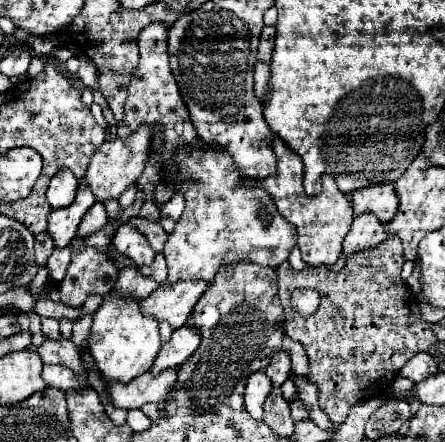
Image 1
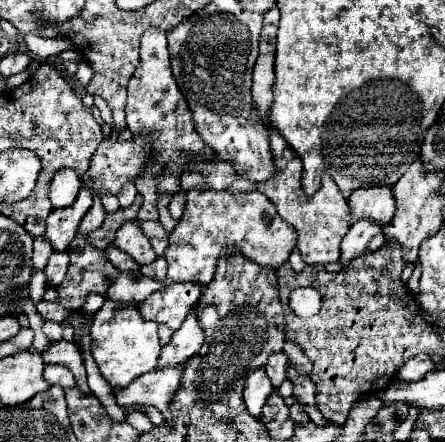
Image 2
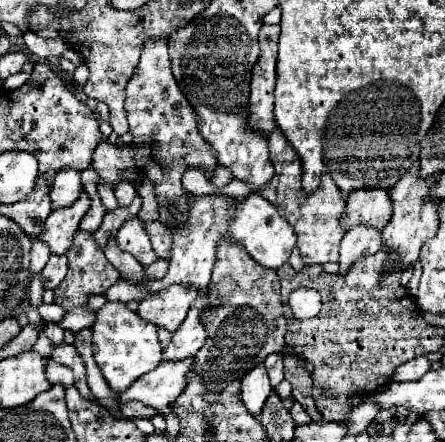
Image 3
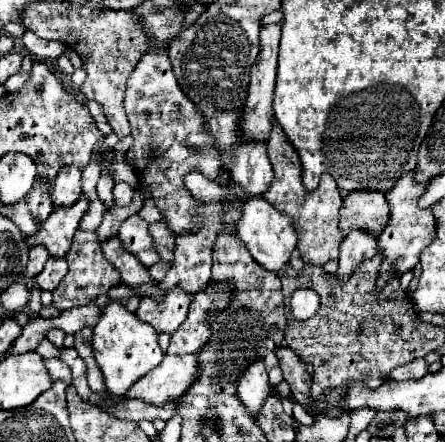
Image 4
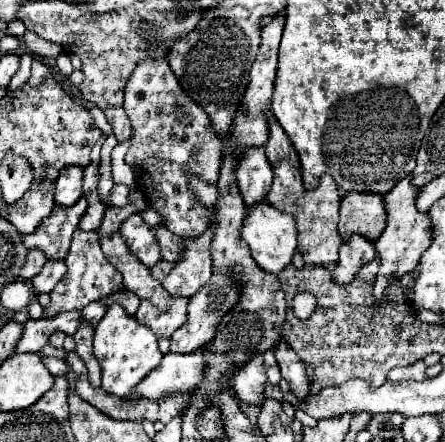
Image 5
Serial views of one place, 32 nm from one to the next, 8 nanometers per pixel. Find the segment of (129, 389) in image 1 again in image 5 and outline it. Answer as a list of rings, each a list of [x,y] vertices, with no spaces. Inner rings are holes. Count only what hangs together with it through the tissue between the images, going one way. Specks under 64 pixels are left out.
[[[206,346],[190,352],[190,354],[166,354],[156,370],[152,370],[136,392],[146,400],[158,400],[164,392],[184,392],[184,388],[198,388],[206,376],[204,362]]]

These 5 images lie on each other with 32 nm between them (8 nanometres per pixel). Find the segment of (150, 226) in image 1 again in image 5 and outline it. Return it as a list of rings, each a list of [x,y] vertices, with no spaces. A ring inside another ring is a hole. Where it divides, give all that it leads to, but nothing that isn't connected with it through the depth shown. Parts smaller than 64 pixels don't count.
[[[164,224],[154,228],[154,232],[156,232],[158,244],[160,244],[162,258],[166,262],[178,262],[184,256],[184,242],[182,242],[182,238],[172,234],[172,232],[168,232],[168,228],[164,228]]]

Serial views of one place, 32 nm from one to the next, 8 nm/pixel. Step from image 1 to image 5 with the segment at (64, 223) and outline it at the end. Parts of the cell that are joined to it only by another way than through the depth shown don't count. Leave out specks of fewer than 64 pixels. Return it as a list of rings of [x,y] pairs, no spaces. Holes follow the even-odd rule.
[[[80,198],[70,208],[54,208],[52,214],[40,222],[36,232],[22,236],[22,244],[32,250],[38,248],[48,260],[64,260],[70,248],[72,232],[78,228],[78,220],[86,210],[86,200]]]

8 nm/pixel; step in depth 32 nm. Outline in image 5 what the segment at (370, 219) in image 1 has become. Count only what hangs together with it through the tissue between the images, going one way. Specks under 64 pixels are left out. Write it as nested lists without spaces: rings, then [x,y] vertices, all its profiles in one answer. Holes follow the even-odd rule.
[[[352,236],[352,240],[340,246],[340,262],[336,262],[332,280],[338,284],[350,284],[350,280],[360,272],[360,268],[374,258],[376,258],[374,244],[360,236]]]

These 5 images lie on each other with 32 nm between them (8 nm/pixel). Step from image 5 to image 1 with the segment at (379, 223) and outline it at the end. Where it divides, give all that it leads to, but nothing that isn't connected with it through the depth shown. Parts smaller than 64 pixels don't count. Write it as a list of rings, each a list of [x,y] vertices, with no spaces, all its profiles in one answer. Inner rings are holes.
[[[376,184],[376,186],[360,188],[360,190],[352,192],[350,202],[352,202],[352,208],[354,208],[354,216],[360,216],[360,214],[370,212],[370,214],[374,214],[380,222],[390,222],[392,216],[396,214],[396,192],[394,192],[392,184]]]

